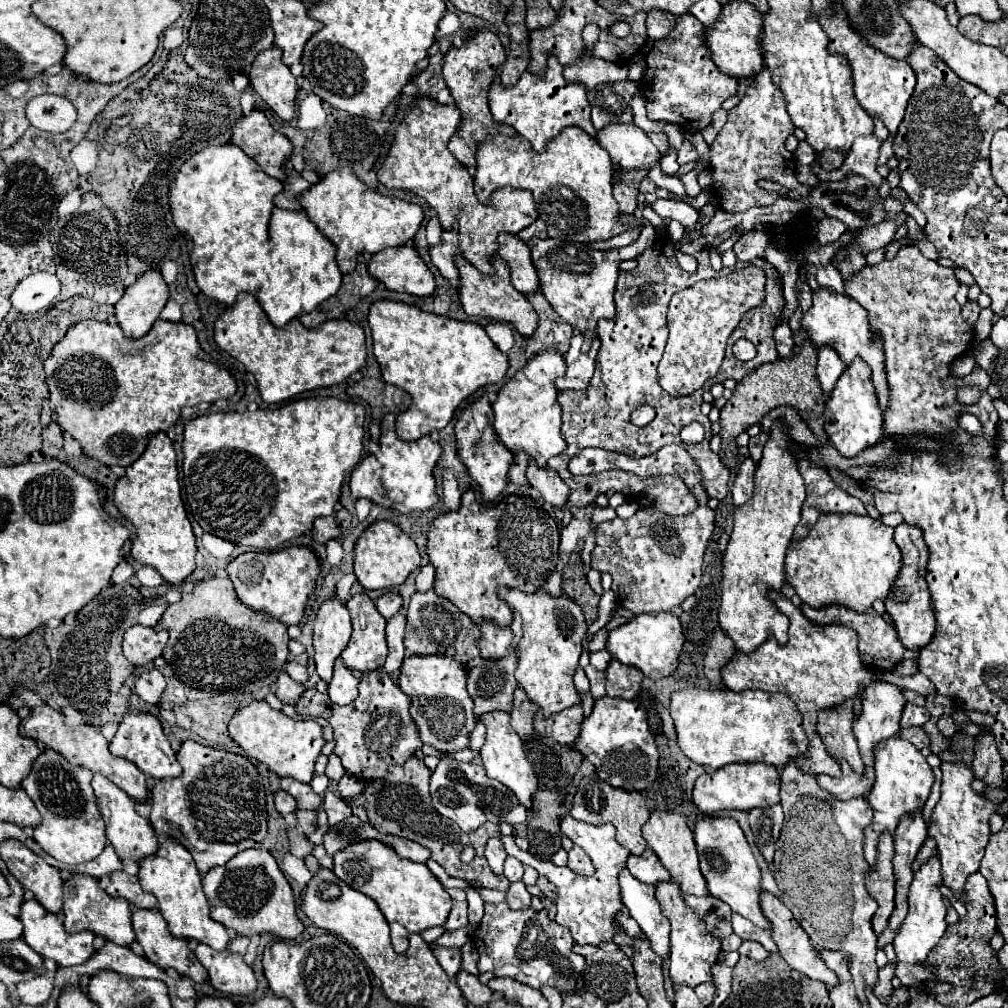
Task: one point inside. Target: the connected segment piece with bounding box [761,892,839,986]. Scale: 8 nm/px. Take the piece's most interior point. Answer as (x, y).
(795, 946)

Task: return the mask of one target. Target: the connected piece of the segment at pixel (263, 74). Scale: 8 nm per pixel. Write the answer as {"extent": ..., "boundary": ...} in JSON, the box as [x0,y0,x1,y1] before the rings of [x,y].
{"extent":[249,48,297,120],"boundary":[[[271,48],[255,58],[249,80],[253,90],[279,114],[283,120],[291,120],[295,116],[297,102],[297,78],[291,70],[281,62],[281,50]]]}

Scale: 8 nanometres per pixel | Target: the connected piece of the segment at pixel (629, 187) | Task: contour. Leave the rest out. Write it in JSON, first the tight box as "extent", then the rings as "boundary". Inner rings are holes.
{"extent":[613,170,643,212],"boundary":[[[621,170],[621,182],[613,186],[615,200],[619,202],[619,208],[623,212],[633,212],[637,206],[637,192],[639,192],[639,182],[643,180],[643,174],[627,174]]]}

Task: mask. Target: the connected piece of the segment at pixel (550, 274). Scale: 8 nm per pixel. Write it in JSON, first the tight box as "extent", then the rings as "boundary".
{"extent":[531,222,655,352],"boundary":[[[649,222],[641,232],[639,240],[635,240],[625,248],[613,248],[613,250],[595,250],[587,244],[565,244],[559,242],[557,238],[531,240],[531,258],[541,280],[541,292],[545,294],[553,310],[585,336],[585,344],[581,346],[583,352],[591,348],[597,320],[613,318],[617,312],[613,294],[619,276],[619,264],[623,260],[635,260],[645,250],[653,248],[653,244],[655,244],[655,228]]]}

